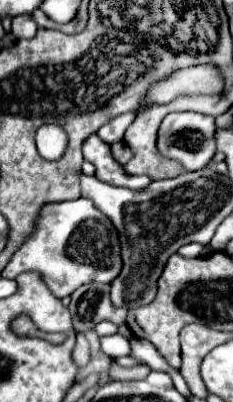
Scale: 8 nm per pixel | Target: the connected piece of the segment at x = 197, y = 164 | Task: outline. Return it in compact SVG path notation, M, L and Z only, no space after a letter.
M198 112L168 114L160 124L160 144L158 146L166 158L180 162L186 172L194 172L194 170L204 168L216 152L214 130L216 130L216 124L212 116L198 114Z

